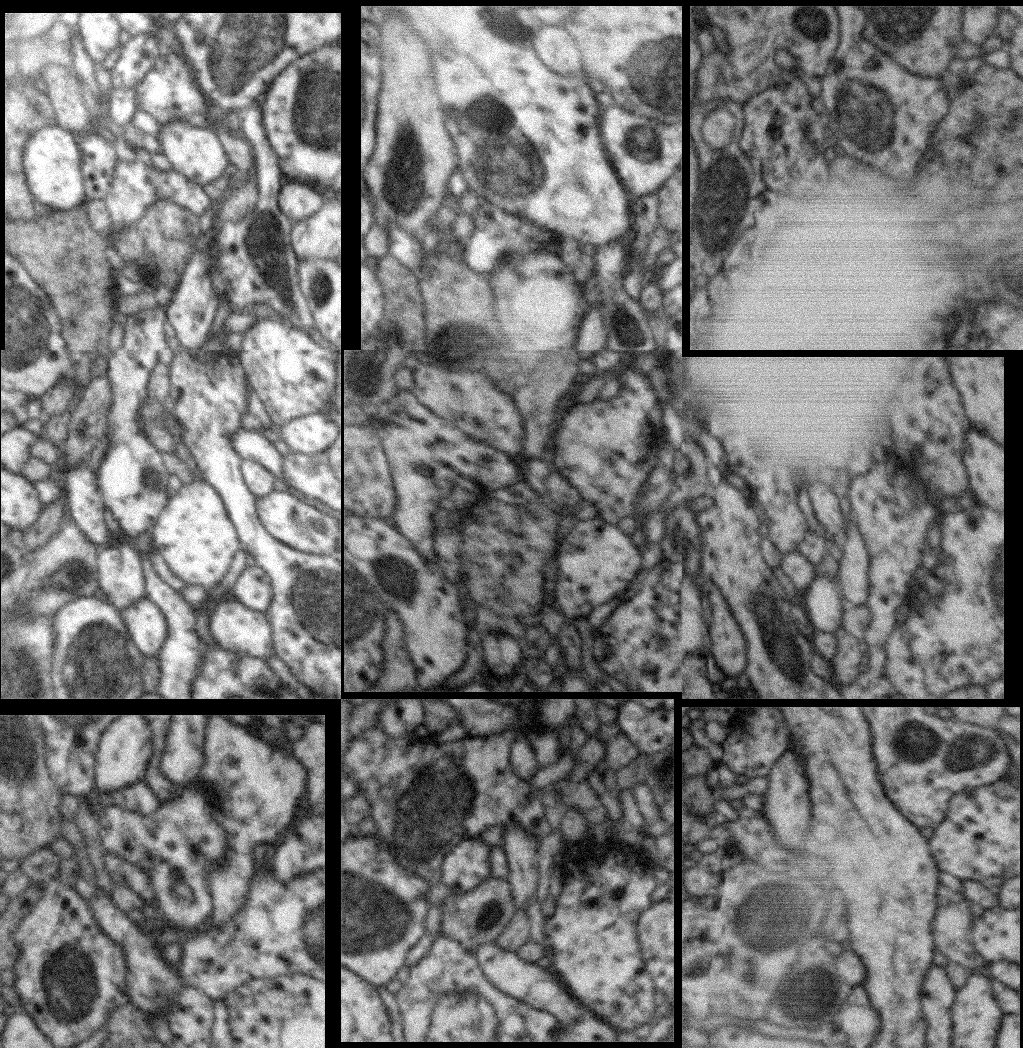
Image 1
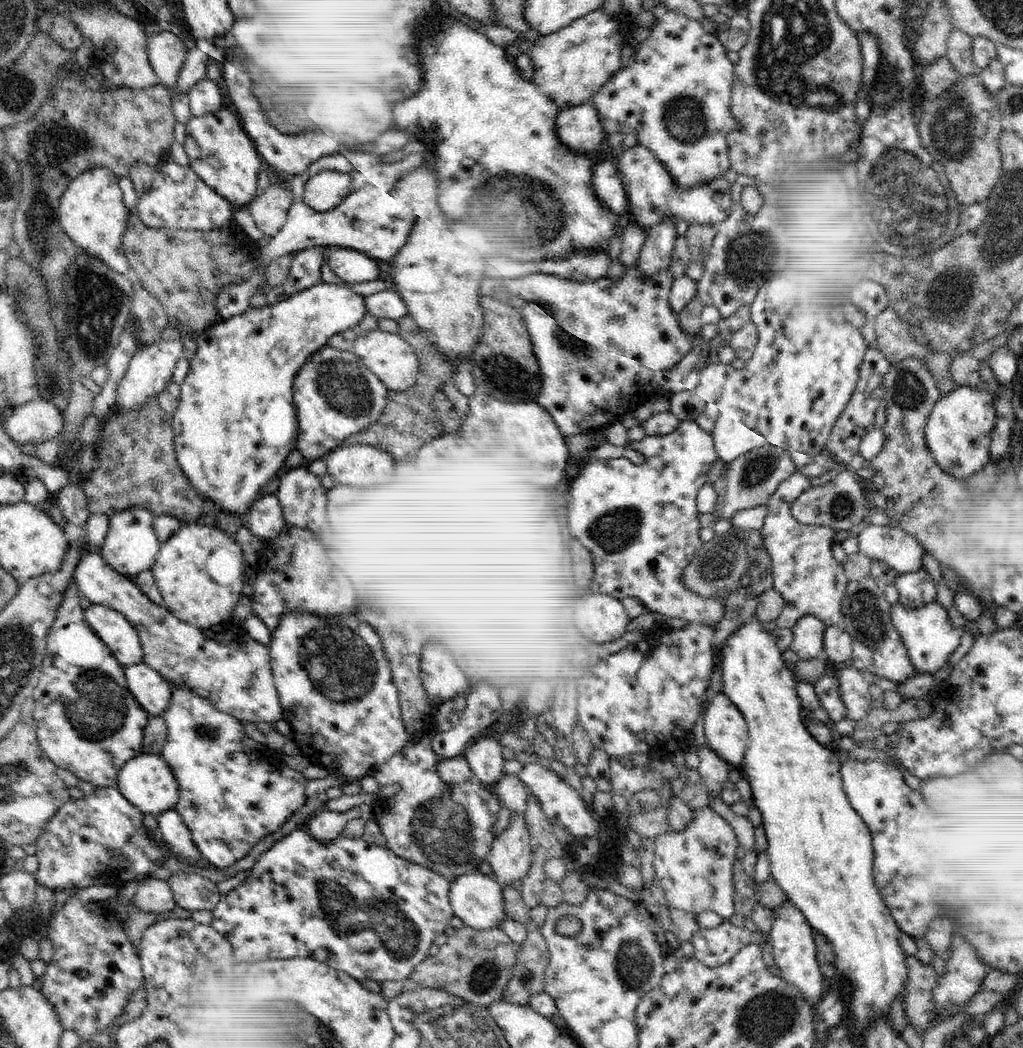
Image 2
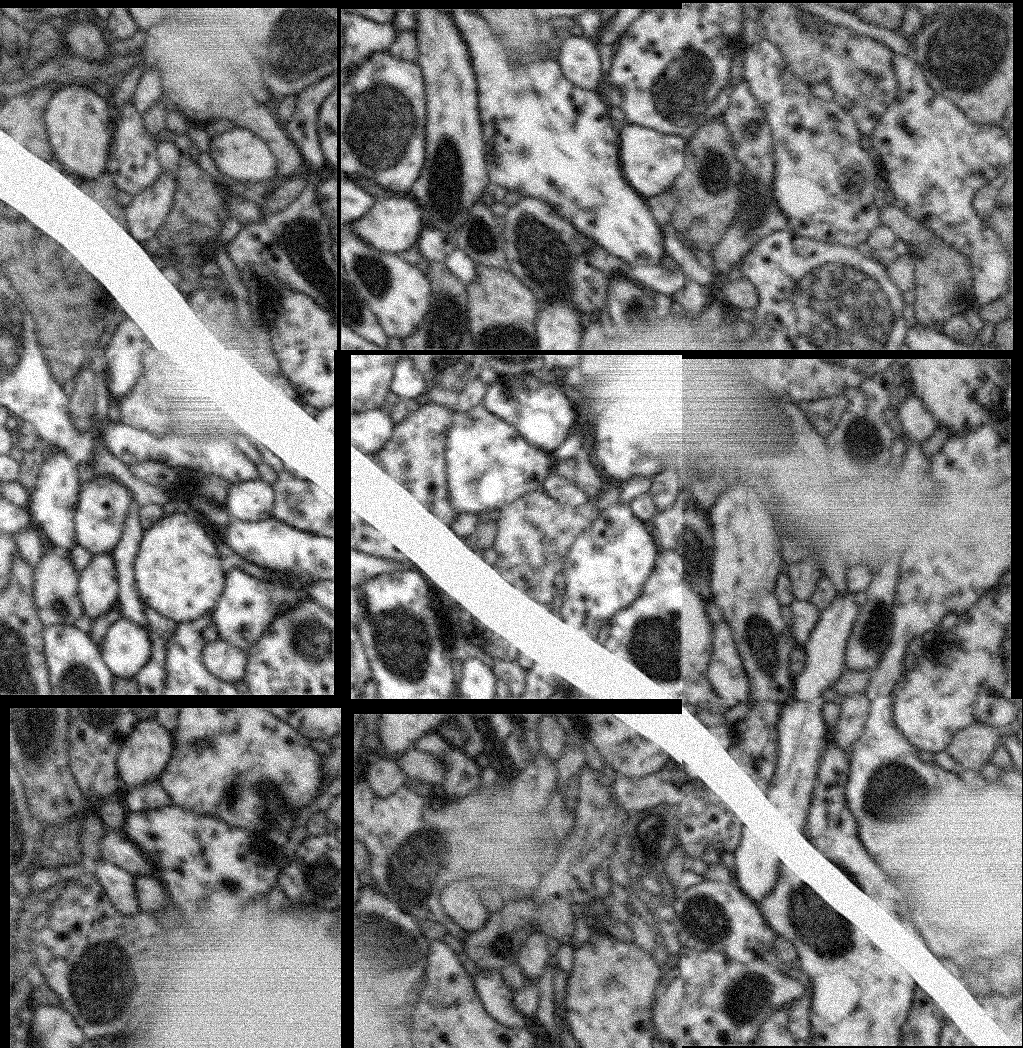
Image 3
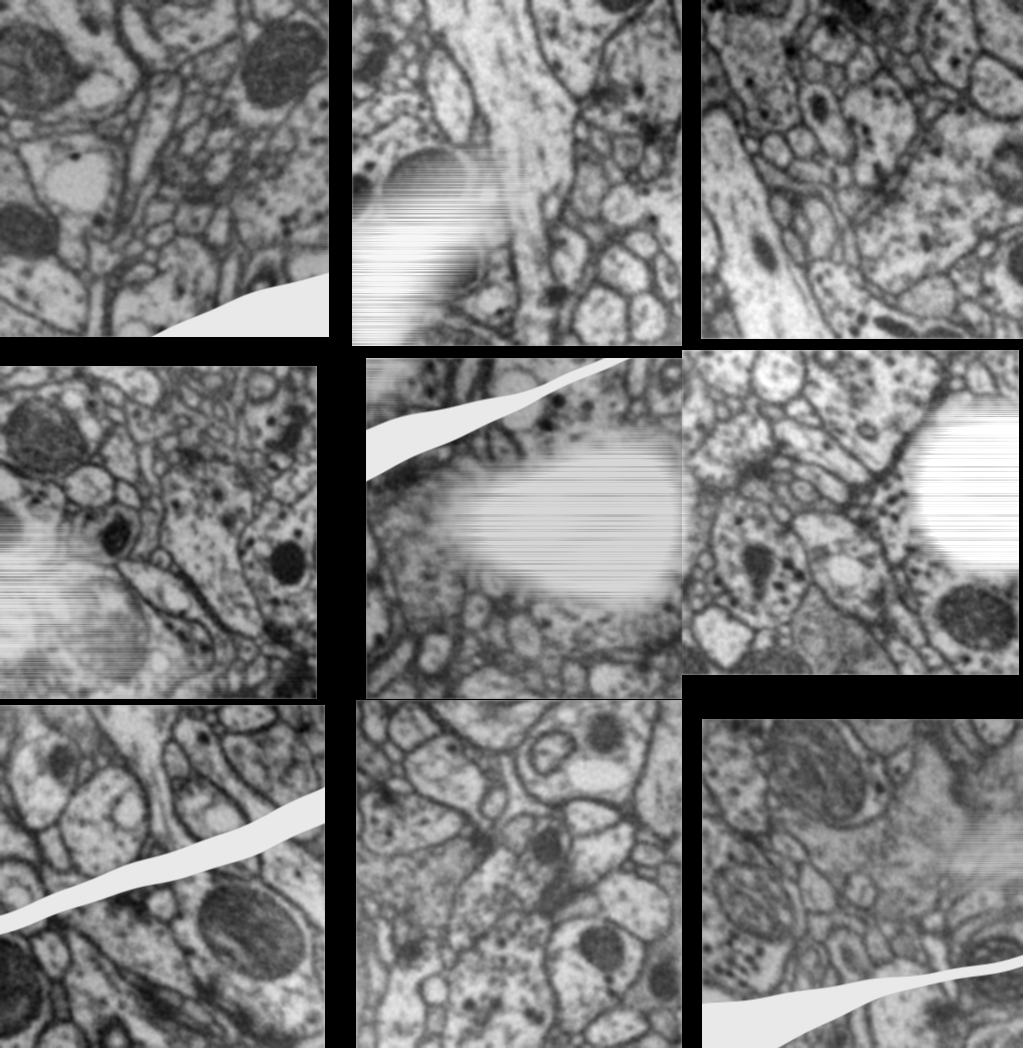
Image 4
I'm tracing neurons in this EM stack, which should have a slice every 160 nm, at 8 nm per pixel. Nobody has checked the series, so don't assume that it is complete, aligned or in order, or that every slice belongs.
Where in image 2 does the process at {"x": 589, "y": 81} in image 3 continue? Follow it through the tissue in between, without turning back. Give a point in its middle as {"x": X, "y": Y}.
{"x": 579, "y": 127}

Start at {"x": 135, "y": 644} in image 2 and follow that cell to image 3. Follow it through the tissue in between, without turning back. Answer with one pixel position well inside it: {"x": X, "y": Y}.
{"x": 98, "y": 588}

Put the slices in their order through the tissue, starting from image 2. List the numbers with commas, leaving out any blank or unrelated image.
2, 4, 1, 3

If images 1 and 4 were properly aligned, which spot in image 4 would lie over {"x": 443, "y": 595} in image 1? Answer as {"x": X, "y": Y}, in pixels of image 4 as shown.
{"x": 374, "y": 573}

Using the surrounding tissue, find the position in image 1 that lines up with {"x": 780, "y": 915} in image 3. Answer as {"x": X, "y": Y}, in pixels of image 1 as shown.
{"x": 804, "y": 840}

